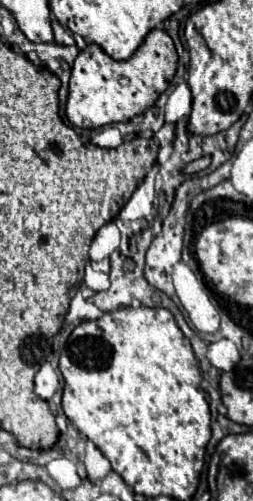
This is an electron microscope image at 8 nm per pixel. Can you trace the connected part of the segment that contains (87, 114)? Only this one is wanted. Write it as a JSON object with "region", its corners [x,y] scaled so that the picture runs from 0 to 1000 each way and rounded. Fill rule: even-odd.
{"region":[[[601,58],[545,102],[498,118],[458,122],[419,110],[387,90],[324,98],[285,130],[277,186],[261,206],[261,234],[285,250],[387,257],[443,246],[490,246],[569,226],[656,182],[696,146],[704,110],[680,74],[648,58]]]}

